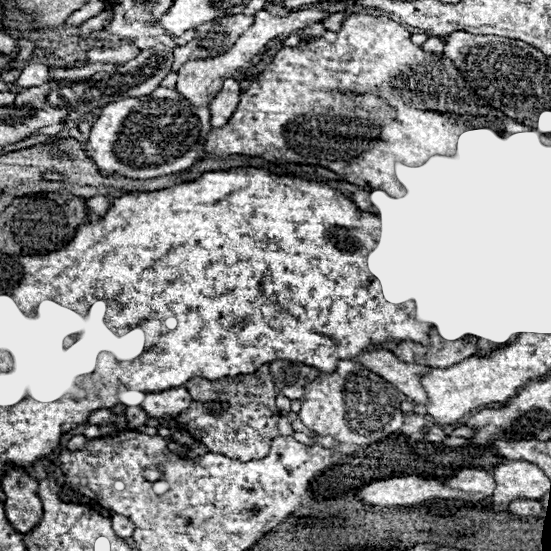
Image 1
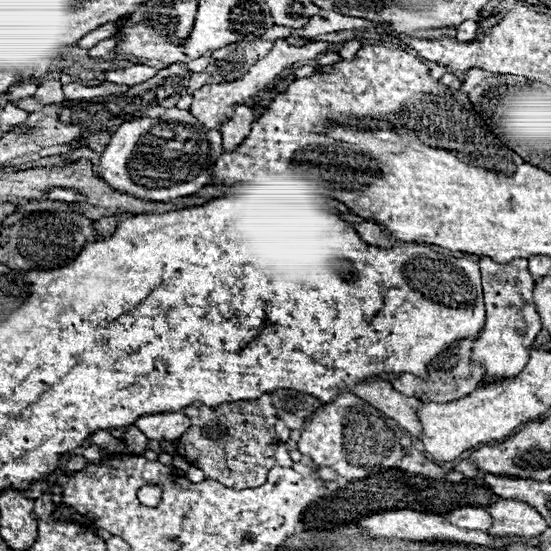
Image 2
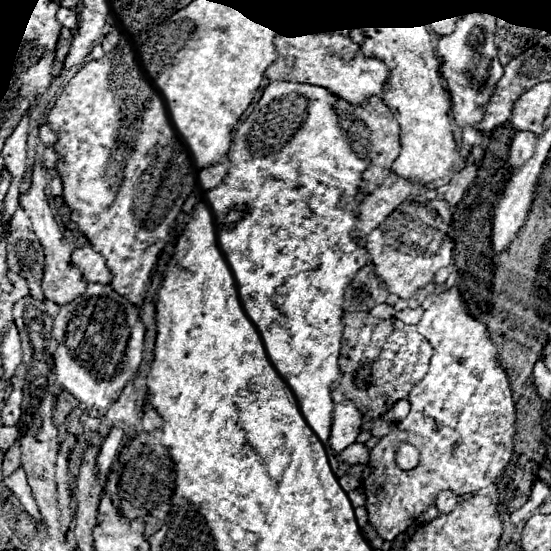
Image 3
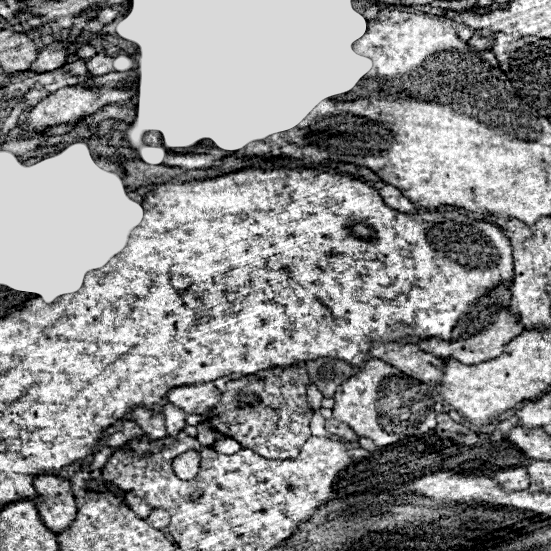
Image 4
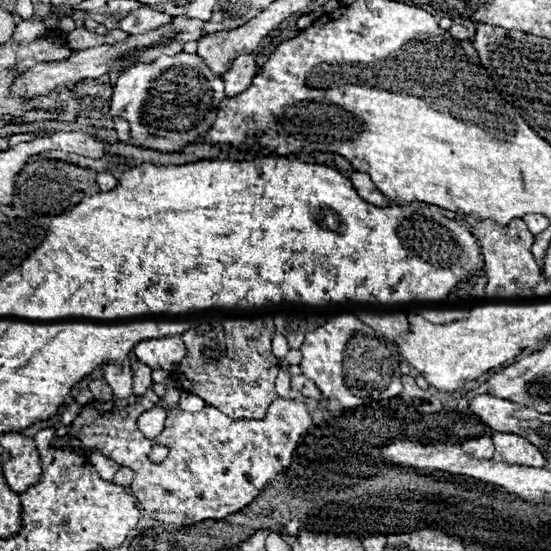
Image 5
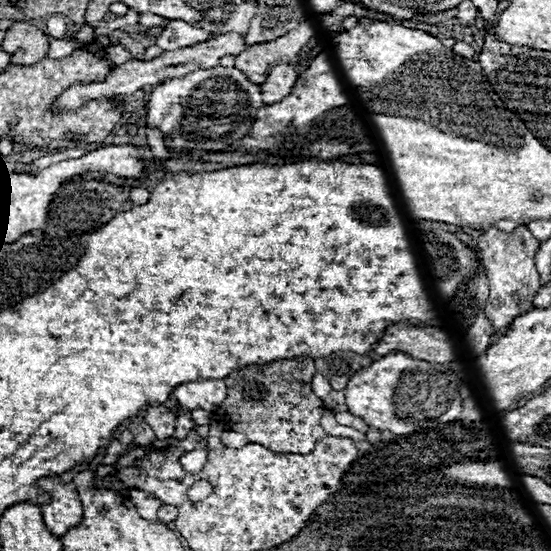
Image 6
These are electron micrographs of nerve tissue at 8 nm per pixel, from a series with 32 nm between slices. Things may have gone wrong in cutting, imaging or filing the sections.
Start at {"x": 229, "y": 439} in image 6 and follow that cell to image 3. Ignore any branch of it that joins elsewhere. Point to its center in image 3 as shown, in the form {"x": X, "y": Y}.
{"x": 401, "y": 408}

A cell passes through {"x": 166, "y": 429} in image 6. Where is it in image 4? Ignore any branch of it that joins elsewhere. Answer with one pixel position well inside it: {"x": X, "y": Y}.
{"x": 152, "y": 423}

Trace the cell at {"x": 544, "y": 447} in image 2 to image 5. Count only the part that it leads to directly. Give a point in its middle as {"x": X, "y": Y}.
{"x": 543, "y": 380}

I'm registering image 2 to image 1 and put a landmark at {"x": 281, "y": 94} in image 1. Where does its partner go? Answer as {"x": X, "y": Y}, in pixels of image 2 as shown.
{"x": 295, "y": 123}

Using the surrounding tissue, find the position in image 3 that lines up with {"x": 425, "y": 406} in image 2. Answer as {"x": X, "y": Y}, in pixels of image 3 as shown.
{"x": 400, "y": 165}

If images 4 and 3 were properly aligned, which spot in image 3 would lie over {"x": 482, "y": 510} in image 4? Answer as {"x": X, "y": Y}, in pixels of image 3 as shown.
{"x": 542, "y": 183}

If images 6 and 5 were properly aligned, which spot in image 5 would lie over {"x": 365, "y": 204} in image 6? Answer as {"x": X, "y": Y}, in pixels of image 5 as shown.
{"x": 319, "y": 206}

